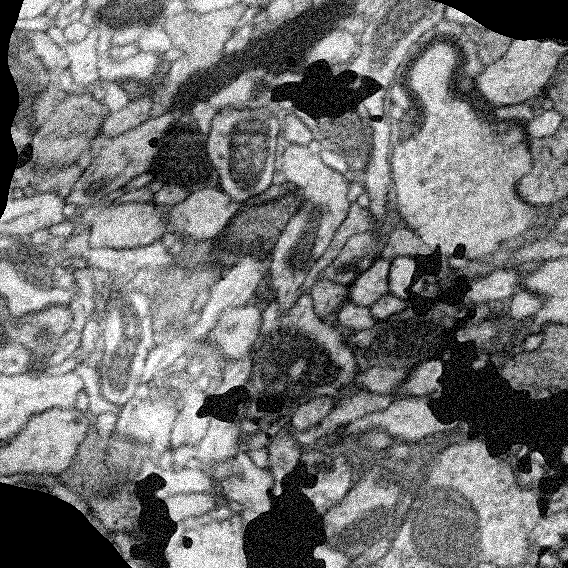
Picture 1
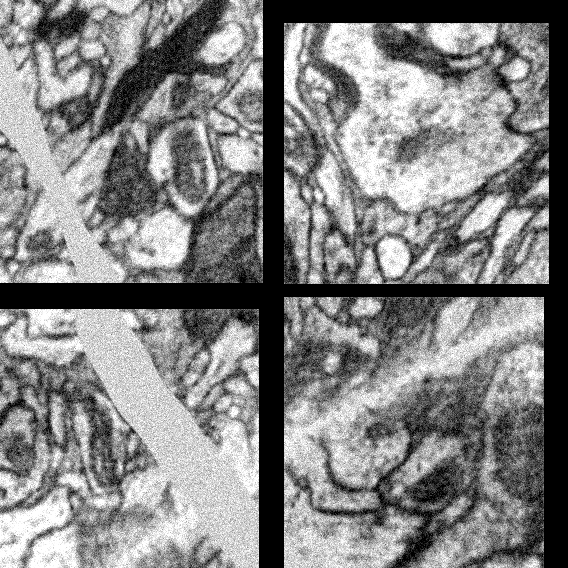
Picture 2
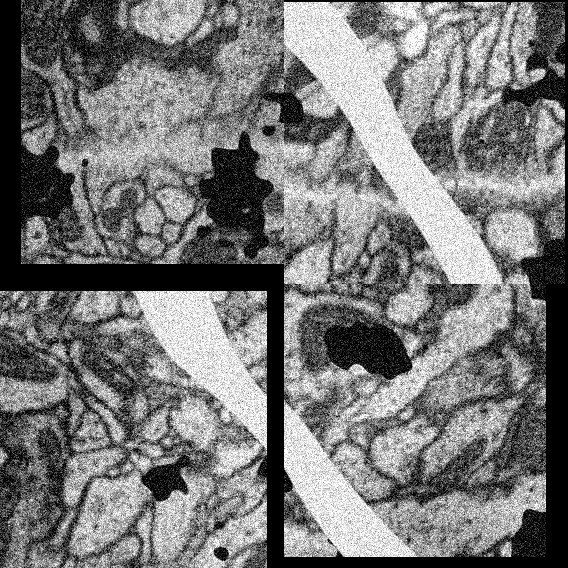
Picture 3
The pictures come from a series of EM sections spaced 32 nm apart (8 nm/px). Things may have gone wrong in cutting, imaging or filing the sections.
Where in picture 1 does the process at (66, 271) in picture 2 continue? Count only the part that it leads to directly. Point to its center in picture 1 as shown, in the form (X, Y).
(120, 226)

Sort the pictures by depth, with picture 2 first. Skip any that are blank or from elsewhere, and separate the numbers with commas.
2, 1, 3

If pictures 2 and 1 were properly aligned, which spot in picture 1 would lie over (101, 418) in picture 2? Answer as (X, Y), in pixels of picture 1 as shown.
(135, 330)

